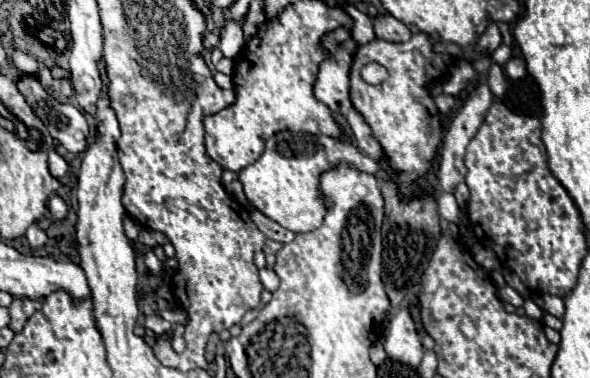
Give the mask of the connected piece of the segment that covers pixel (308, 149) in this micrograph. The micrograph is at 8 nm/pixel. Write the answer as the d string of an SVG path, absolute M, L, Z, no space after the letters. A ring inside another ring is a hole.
M279 131L267 141L265 153L253 165L241 169L239 181L243 183L245 195L253 207L257 207L269 219L277 221L281 227L295 233L305 233L317 229L323 223L325 211L329 211L329 205L325 203L325 197L319 189L321 175L341 163L347 163L355 171L365 171L368 174L376 174L380 168L378 162L355 147L353 139L339 141L327 135ZM277 153L285 159L277 159Z

